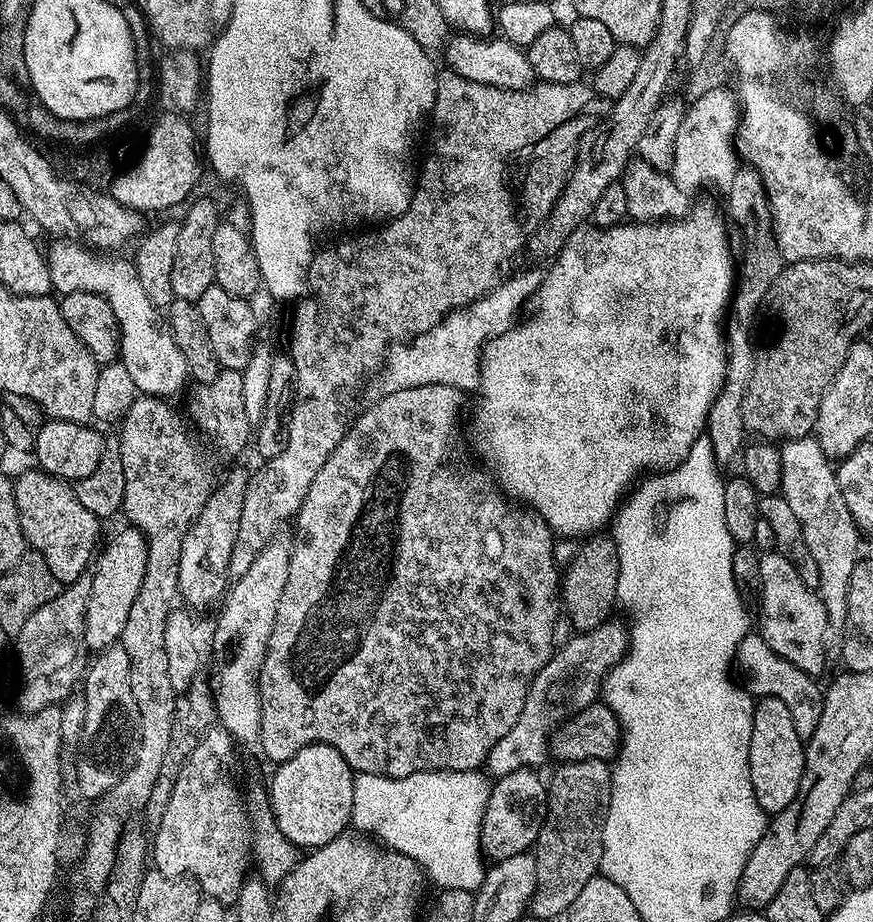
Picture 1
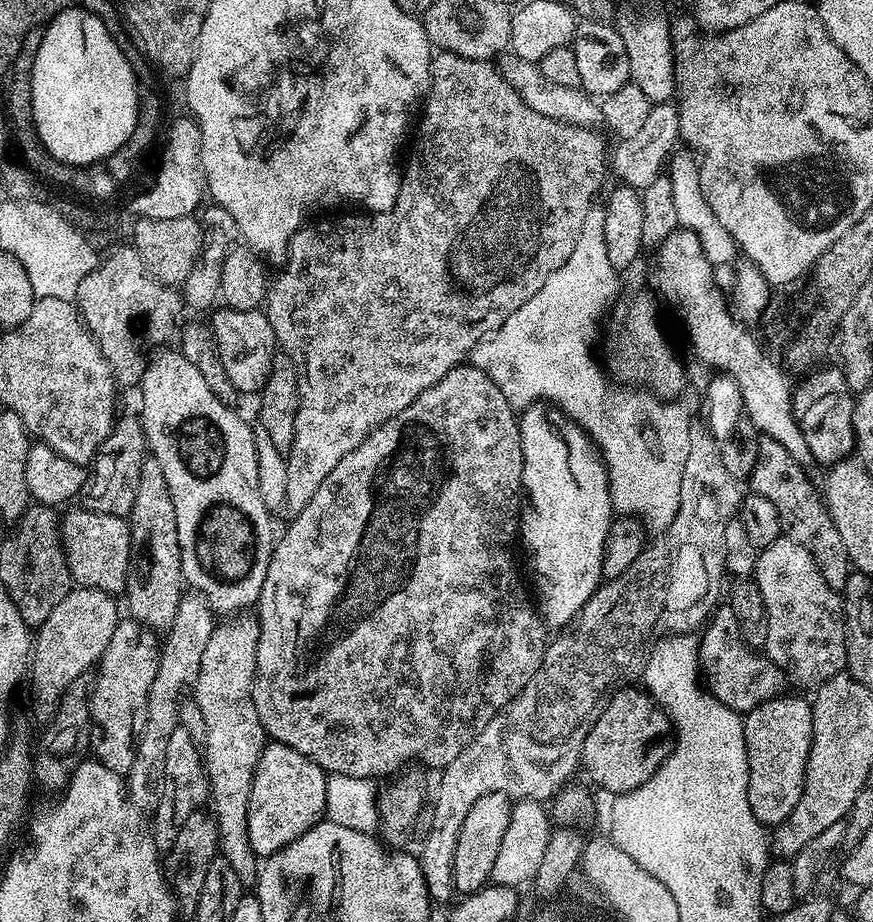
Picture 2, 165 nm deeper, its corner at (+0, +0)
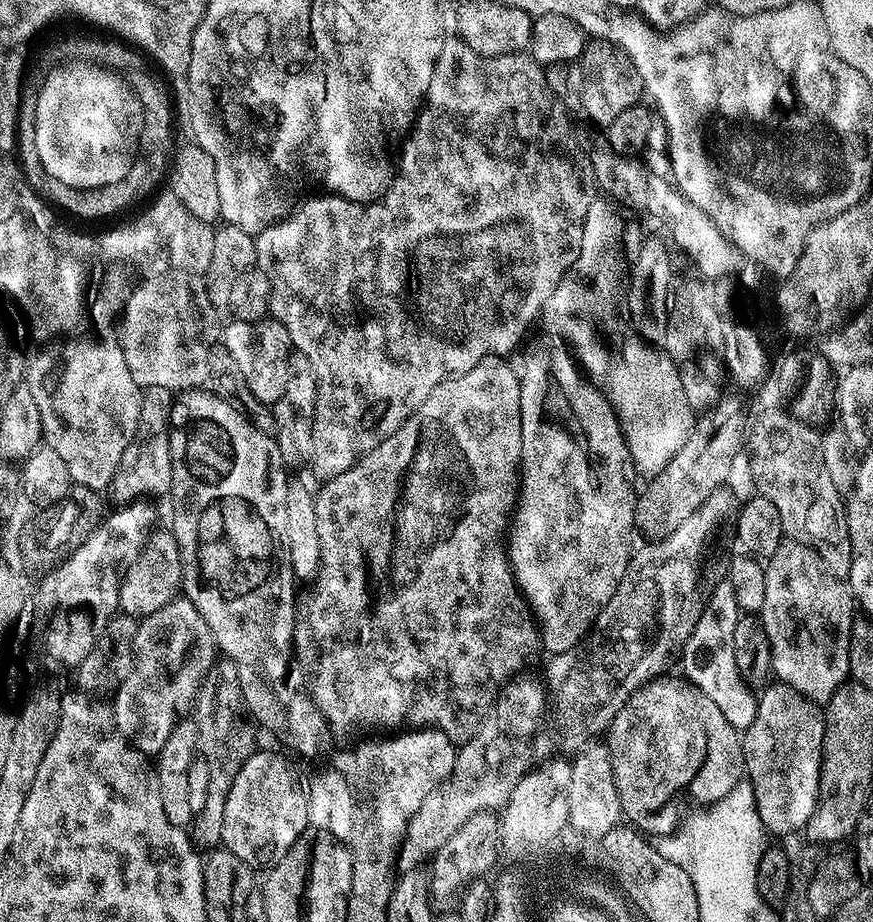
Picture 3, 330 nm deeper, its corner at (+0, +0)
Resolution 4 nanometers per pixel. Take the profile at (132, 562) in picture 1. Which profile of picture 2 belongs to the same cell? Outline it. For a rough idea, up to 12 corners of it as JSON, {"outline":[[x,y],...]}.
{"outline":[[73,587],[35,629],[40,726],[99,665],[122,619],[113,593]]}

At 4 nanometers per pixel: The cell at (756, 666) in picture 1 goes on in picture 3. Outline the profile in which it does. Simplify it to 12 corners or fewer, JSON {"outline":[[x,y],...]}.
{"outline":[[727,578],[703,601],[682,676],[743,734],[758,698],[734,664],[741,617]]}

